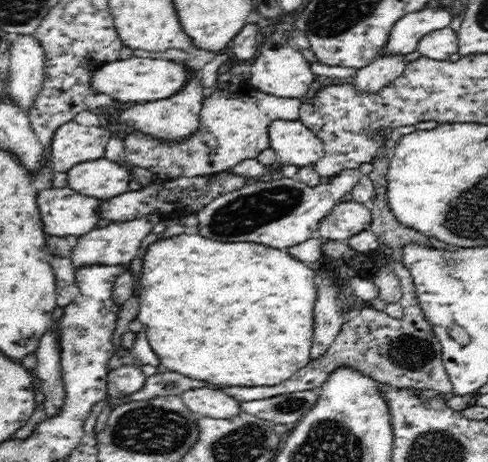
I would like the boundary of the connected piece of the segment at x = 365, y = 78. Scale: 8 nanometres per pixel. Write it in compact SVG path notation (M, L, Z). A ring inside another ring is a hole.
M382 54L372 64L358 69L353 85L362 92L378 92L382 86L401 76L406 66L404 55Z

